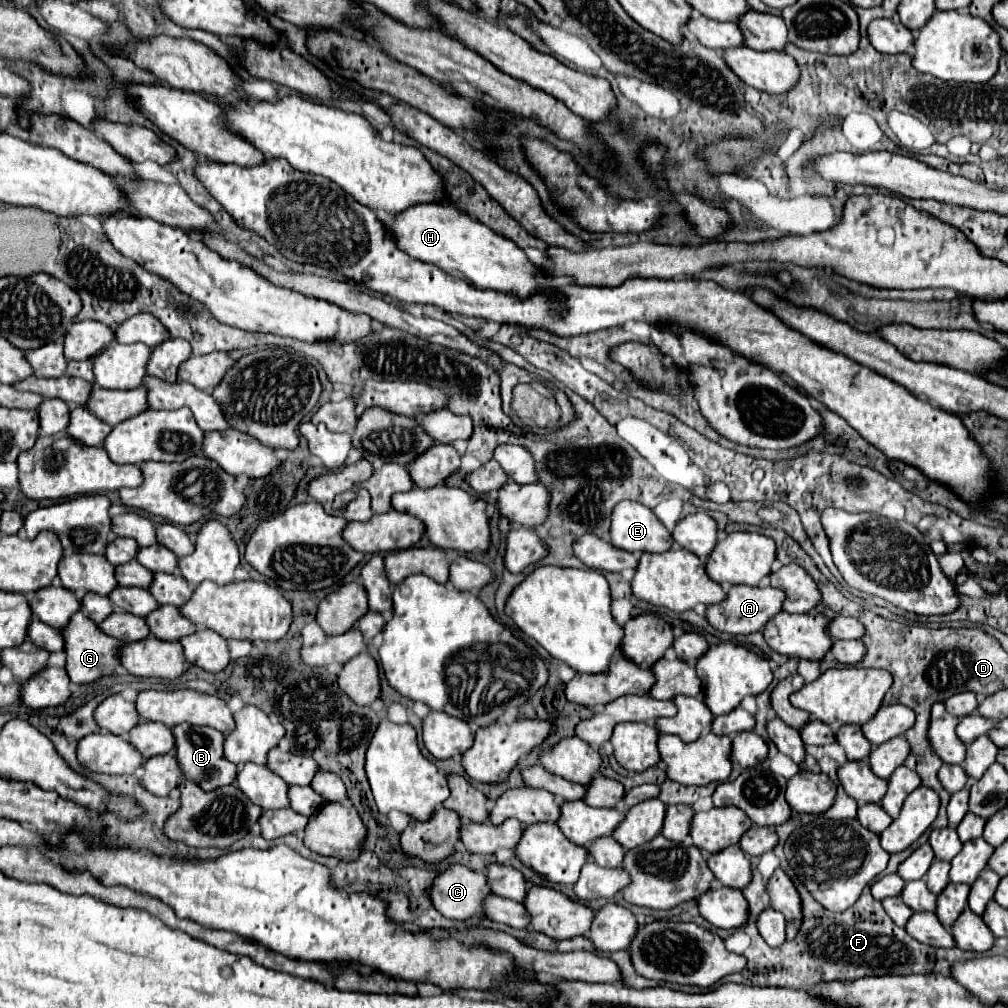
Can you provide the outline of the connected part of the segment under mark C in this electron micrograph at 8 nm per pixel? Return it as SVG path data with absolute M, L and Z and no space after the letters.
M452 864L446 872L436 876L432 902L434 908L450 920L486 918L482 904L490 894L484 872L472 872L466 866Z

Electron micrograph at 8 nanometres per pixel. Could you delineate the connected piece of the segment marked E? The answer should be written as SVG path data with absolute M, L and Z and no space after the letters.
M622 500L612 512L610 540L626 552L662 554L674 546L672 534L654 516L650 508L638 502Z

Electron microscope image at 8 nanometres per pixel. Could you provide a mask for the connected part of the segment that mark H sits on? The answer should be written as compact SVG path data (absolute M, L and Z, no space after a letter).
M424 202L408 206L406 210L390 216L388 232L392 232L396 246L408 256L436 264L450 276L468 280L468 284L476 288L516 292L518 296L528 296L528 292L544 288L542 284L536 284L534 274L538 268L526 260L522 248L450 204Z

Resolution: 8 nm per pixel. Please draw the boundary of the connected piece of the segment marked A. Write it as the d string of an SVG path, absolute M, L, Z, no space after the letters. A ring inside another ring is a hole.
M732 586L728 590L728 600L724 604L716 604L716 608L708 608L708 622L728 634L752 634L760 632L778 612L782 612L784 592L780 588L752 588L752 586Z

